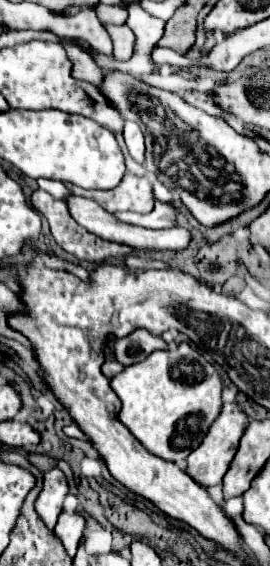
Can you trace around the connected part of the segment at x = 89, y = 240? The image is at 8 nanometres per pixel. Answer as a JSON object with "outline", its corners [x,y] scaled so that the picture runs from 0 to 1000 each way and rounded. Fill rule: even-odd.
{"outline":[[[133,336],[119,343],[119,364],[156,375],[185,396],[185,410],[200,417],[200,424],[267,452],[281,452],[289,459],[319,459],[319,463],[348,463],[348,466],[378,466],[393,459],[422,459],[422,456],[459,456],[489,445],[481,435],[459,435],[459,431],[437,431],[437,428],[407,428],[407,424],[378,424],[348,413],[333,413],[319,403],[289,399],[289,392],[274,392],[274,385],[259,385],[252,371],[244,371],[244,357],[237,353],[215,353],[200,346],[185,346],[178,339],[163,336]]]}

